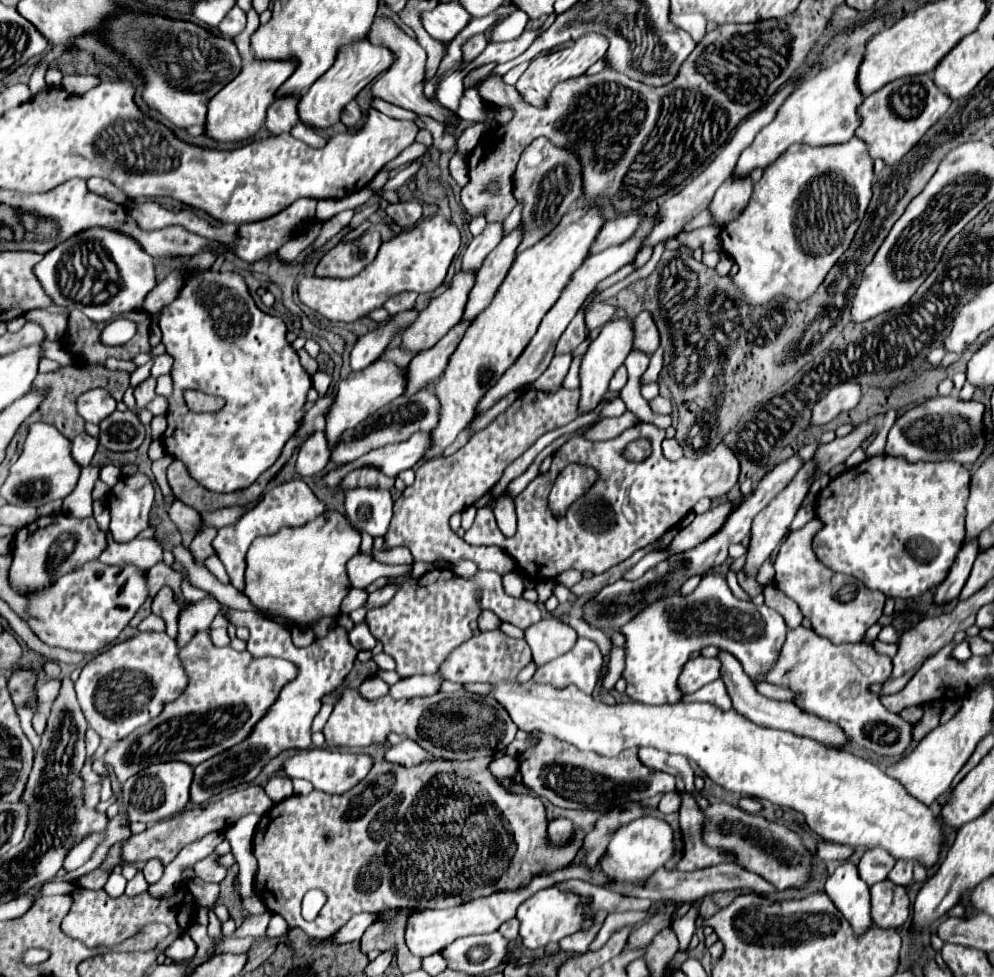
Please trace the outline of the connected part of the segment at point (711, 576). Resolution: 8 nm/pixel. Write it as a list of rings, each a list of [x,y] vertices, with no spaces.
[[[708,573],[700,585],[696,587],[694,593],[688,597],[680,597],[676,593],[674,597],[666,597],[662,601],[656,601],[654,605],[648,605],[634,621],[622,627],[622,633],[626,635],[626,669],[624,669],[624,679],[626,679],[626,693],[638,701],[638,703],[648,703],[648,705],[662,705],[662,703],[678,703],[682,693],[676,689],[676,679],[680,675],[682,665],[688,661],[688,657],[694,651],[700,651],[706,645],[716,645],[720,649],[726,649],[732,653],[744,667],[744,671],[756,679],[760,675],[766,675],[778,661],[782,645],[786,641],[786,621],[784,617],[770,609],[770,607],[756,607],[754,603],[740,601],[732,595],[732,591],[726,585],[726,579],[718,573]]]

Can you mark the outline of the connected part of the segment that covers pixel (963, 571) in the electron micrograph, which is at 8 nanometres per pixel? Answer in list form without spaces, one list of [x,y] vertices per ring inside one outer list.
[[[976,541],[966,543],[960,549],[956,563],[952,565],[948,577],[934,591],[934,605],[946,605],[960,595],[960,591],[962,591],[968,575],[970,575],[970,569],[972,569],[976,555],[978,555],[978,543]]]

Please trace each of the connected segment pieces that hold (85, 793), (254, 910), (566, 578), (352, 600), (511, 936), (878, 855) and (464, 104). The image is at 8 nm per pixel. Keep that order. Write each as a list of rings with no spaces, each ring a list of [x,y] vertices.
[[[102,783],[82,787],[82,799],[88,809],[94,809],[100,803],[100,791],[102,791]]]
[[[252,895],[243,900],[243,906],[249,913],[253,915],[260,915],[260,913],[264,913],[266,911],[266,906],[257,895]]]
[[[570,569],[570,571],[564,571],[564,573],[560,573],[560,575],[556,577],[556,581],[558,581],[560,585],[566,585],[566,587],[572,587],[572,585],[576,585],[580,579],[582,579],[580,571],[574,571],[574,569]]]
[[[352,589],[346,595],[346,601],[342,601],[342,613],[352,613],[356,609],[366,607],[366,601],[368,601],[368,593],[364,589]]]
[[[510,919],[510,921],[506,921],[506,923],[502,923],[500,925],[500,929],[498,929],[508,941],[514,941],[514,939],[518,939],[518,919]]]
[[[874,847],[870,851],[864,853],[864,857],[860,859],[858,863],[858,873],[860,877],[868,883],[868,885],[874,885],[882,879],[886,879],[886,875],[890,873],[890,869],[894,867],[896,859],[886,853],[886,849],[882,847]]]
[[[468,89],[464,91],[464,97],[460,101],[460,109],[458,109],[458,117],[462,117],[464,121],[482,121],[486,119],[486,109],[479,95],[476,95],[476,89]]]

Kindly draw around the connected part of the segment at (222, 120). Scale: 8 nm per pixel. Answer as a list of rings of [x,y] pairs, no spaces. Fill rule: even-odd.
[[[252,61],[208,101],[208,115],[204,123],[204,135],[220,143],[240,143],[254,137],[266,119],[266,111],[274,101],[276,89],[294,71],[294,61]]]

